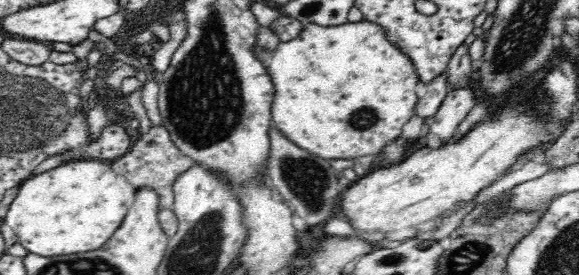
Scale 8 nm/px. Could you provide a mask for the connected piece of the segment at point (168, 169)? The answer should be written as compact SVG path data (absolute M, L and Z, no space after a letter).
M163 122L152 125L143 138L139 138L125 154L111 162L113 162L111 164L113 170L117 170L117 174L123 174L125 178L129 178L129 182L131 182L135 190L141 185L151 185L161 197L159 210L172 208L173 204L175 204L173 185L176 178L196 163L193 157L182 153L181 149L170 139L169 131L165 129Z

